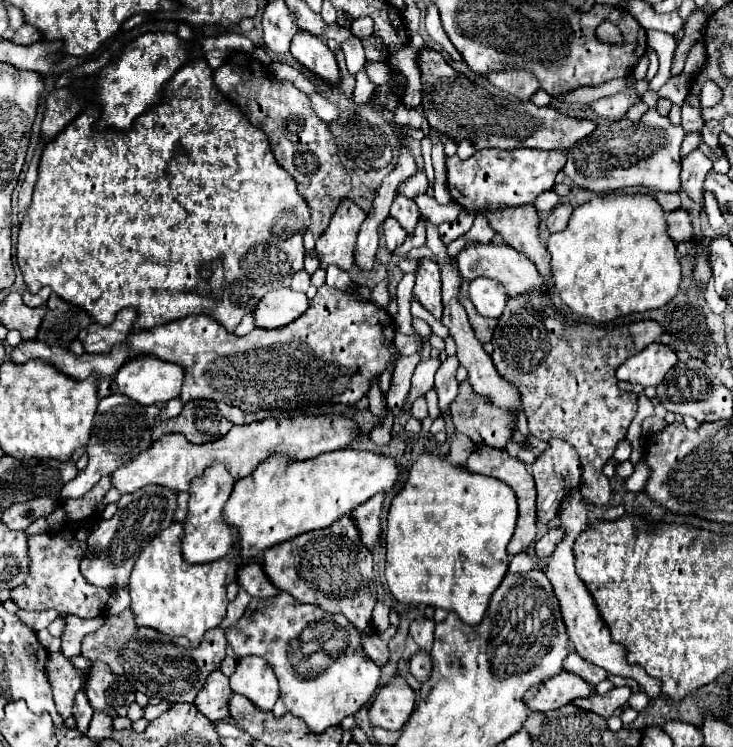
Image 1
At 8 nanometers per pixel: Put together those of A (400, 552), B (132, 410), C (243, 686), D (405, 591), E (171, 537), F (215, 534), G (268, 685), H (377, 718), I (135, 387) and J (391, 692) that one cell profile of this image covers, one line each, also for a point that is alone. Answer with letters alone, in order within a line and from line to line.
A D
B
C G
E
F
H J
I

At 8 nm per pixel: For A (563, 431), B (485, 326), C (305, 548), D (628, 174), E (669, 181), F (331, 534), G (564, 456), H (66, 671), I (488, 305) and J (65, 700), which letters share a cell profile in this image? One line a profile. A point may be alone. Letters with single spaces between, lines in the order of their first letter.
A
B
C F
D E
G
H J
I

